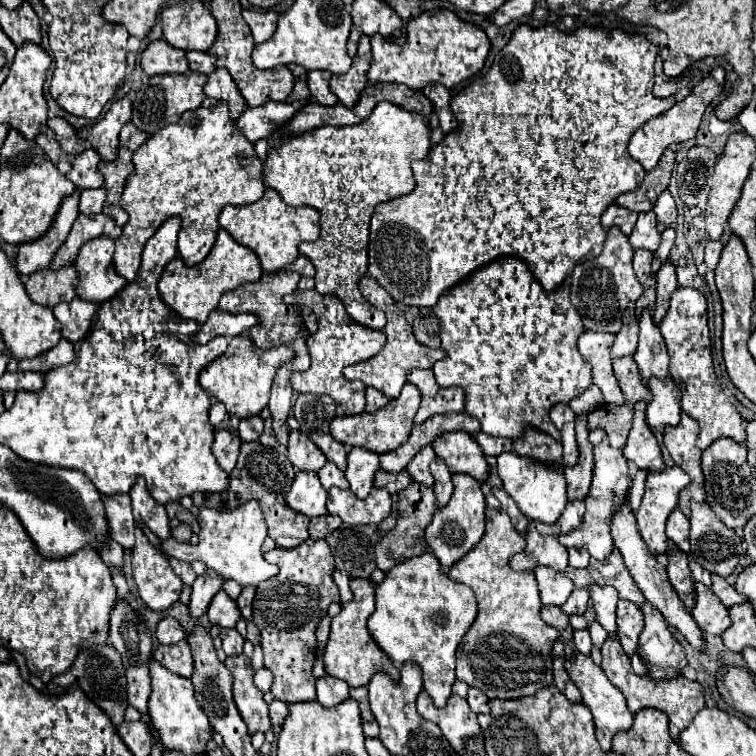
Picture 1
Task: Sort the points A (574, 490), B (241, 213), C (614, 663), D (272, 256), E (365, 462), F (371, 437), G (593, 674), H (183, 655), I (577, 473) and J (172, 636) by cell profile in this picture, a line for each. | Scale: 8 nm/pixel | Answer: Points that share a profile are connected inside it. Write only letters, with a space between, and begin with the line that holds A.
A I
B D
C
E
F
G
H
J

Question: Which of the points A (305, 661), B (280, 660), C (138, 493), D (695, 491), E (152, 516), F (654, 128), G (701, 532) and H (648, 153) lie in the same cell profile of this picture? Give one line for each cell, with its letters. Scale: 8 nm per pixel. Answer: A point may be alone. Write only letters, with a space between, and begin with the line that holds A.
A B
C E
D
F H
G

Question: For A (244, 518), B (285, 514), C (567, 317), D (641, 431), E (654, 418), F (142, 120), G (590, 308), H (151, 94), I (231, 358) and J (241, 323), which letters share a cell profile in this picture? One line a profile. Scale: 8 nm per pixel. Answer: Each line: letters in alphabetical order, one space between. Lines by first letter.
A
B
C
D
E
F H
G
I
J

